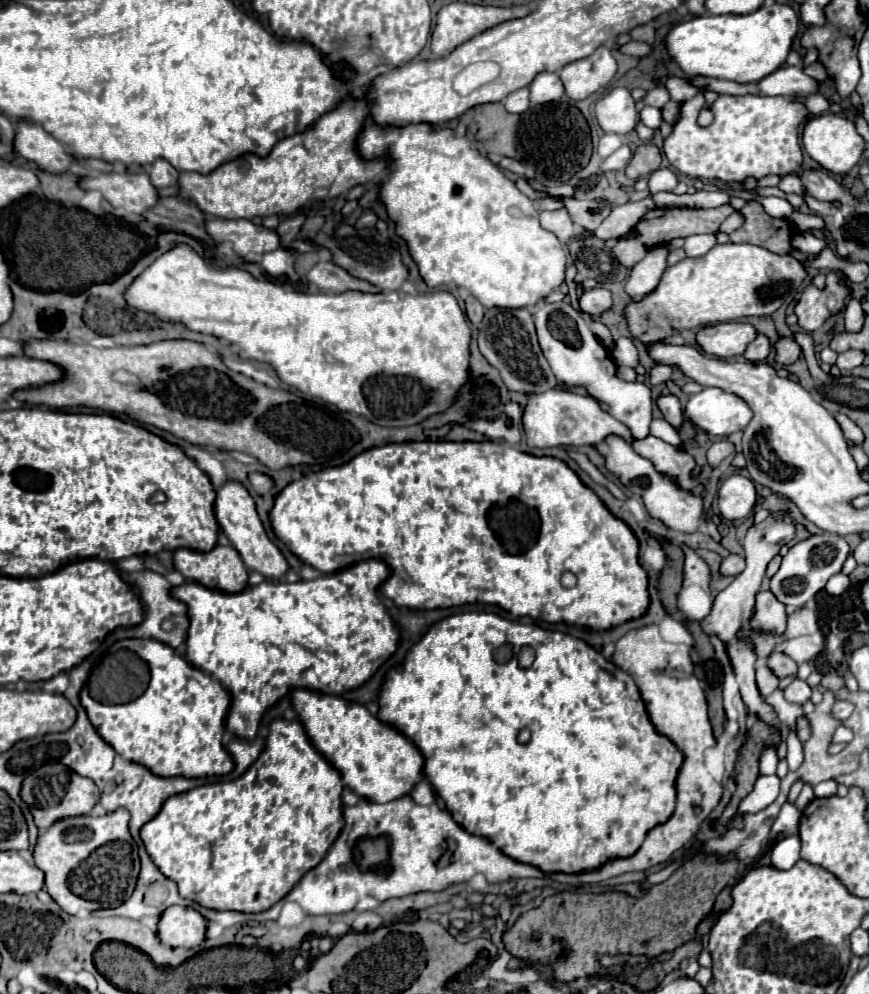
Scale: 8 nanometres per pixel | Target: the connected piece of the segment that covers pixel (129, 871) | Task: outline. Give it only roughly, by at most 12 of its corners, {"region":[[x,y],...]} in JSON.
{"region":[[118,808],[58,820],[34,862],[68,914],[132,896],[140,856]]}

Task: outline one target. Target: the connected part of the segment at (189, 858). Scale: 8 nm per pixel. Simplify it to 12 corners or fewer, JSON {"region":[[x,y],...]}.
{"region":[[276,720],[240,778],[140,834],[182,898],[264,912],[344,826],[340,772]]}

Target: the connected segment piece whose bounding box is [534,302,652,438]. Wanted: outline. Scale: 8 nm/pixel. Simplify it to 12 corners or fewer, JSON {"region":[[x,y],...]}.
{"region":[[568,302],[534,314],[558,382],[584,386],[634,438],[652,394],[624,382],[604,344]]}

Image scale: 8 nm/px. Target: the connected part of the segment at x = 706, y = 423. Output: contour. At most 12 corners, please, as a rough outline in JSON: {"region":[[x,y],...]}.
{"region":[[720,388],[690,396],[684,412],[712,436],[752,420],[740,396]]}

